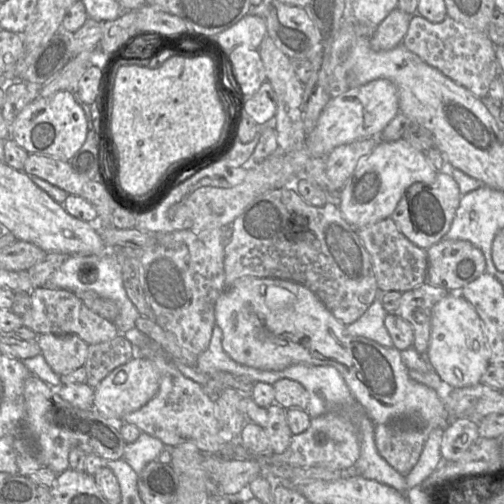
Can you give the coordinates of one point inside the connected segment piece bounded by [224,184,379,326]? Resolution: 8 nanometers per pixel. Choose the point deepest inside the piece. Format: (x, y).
(279, 235)

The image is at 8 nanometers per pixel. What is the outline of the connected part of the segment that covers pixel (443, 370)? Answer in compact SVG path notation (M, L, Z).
M450 293L432 308L427 358L446 388L463 388L480 382L489 365L490 348L475 308L460 294Z

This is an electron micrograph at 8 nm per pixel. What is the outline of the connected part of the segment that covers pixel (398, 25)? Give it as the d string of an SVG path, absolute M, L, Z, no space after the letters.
M393 9L389 15L376 27L369 38L374 51L388 51L400 45L407 33L411 16Z

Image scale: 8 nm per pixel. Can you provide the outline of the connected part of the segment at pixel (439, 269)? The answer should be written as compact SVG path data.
M443 238L426 249L426 254L426 282L449 292L460 291L486 272L482 251L468 241Z

